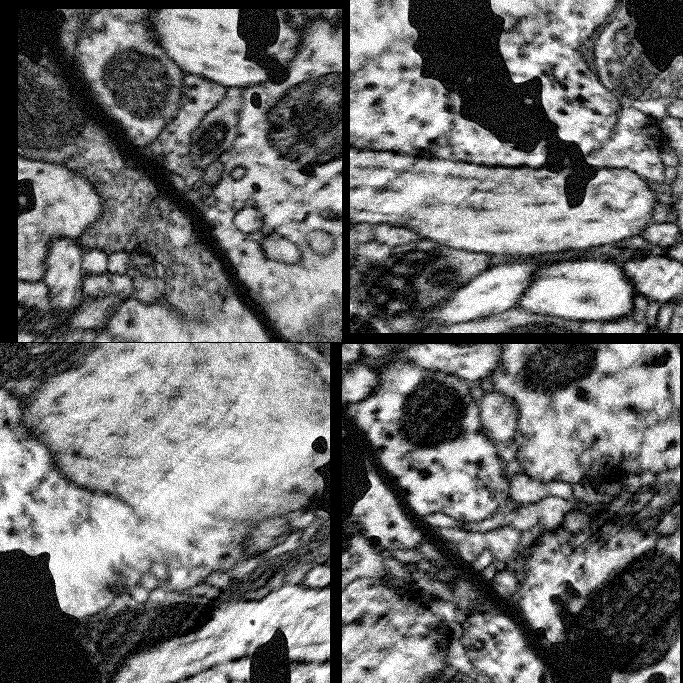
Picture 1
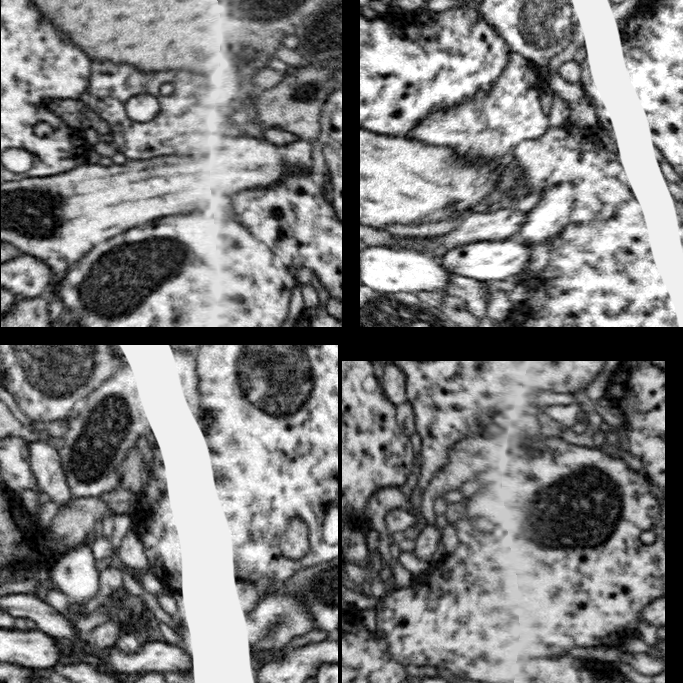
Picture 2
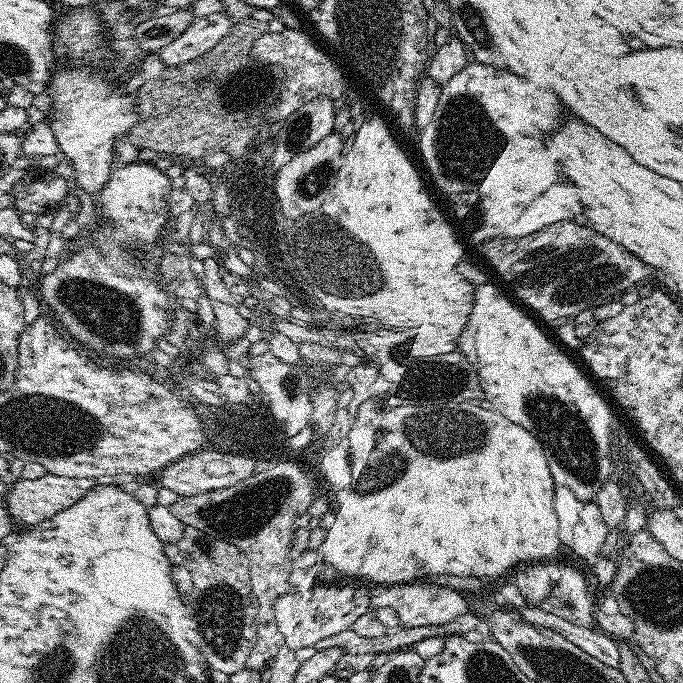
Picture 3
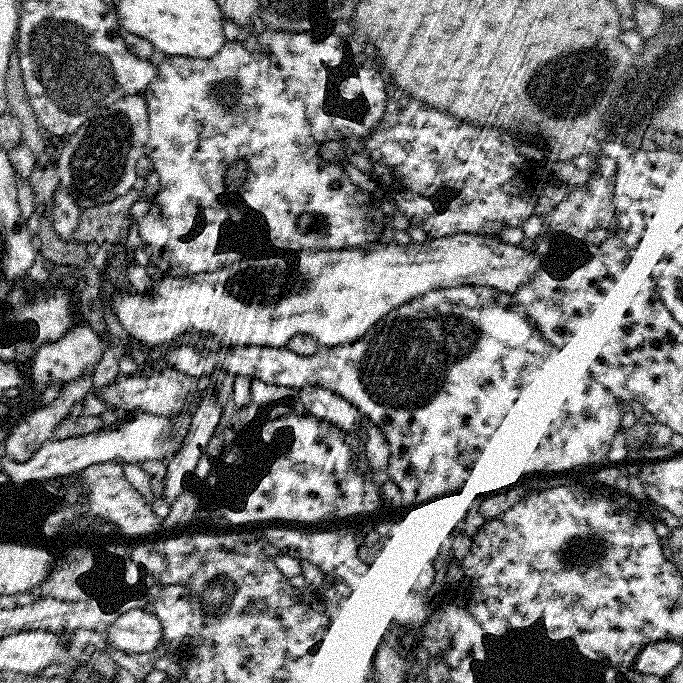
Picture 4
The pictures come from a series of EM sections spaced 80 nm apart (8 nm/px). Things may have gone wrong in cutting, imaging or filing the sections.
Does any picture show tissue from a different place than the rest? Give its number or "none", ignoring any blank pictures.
3

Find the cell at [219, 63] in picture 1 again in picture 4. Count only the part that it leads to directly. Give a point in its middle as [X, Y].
[174, 11]

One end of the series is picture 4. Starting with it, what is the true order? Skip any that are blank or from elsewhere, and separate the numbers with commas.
4, 2, 1

